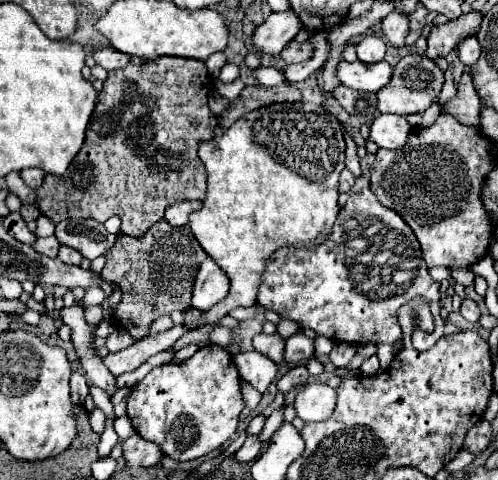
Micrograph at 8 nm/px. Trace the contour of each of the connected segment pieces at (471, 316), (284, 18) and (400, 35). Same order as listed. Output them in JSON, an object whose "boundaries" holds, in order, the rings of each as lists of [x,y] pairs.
{"boundaries":[[[[464,299],[462,301],[462,307],[460,307],[460,315],[466,319],[466,321],[472,321],[472,323],[478,323],[480,319],[480,309],[478,309],[478,303],[474,303],[472,299]]],[[[290,9],[284,13],[270,13],[268,19],[254,29],[252,45],[256,53],[276,57],[278,51],[282,51],[284,45],[292,41],[300,29],[302,29],[300,19],[296,19],[296,15]]],[[[392,11],[386,19],[382,19],[382,31],[392,47],[404,47],[404,39],[408,35],[408,15]]]]}

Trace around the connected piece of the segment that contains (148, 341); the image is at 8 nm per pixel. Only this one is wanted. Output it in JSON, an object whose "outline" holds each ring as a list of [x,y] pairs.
{"outline":[[[174,325],[170,331],[166,333],[158,333],[158,335],[148,335],[136,343],[132,343],[130,347],[116,351],[116,353],[108,353],[102,361],[104,365],[110,369],[112,375],[122,375],[128,371],[138,369],[146,359],[150,359],[152,355],[172,347],[184,333],[186,333],[186,325]]]}

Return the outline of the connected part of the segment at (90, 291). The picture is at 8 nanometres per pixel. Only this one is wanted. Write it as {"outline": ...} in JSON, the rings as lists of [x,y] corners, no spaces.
{"outline":[[[91,287],[85,290],[82,303],[96,303],[96,305],[100,305],[100,303],[104,303],[104,299],[106,299],[106,294],[103,289]]]}

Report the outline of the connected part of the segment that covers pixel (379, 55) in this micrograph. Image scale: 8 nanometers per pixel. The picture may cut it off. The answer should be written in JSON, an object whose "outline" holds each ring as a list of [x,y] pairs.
{"outline":[[[368,35],[356,45],[356,53],[358,53],[358,61],[364,61],[364,63],[382,61],[386,55],[386,41],[382,37]]]}

